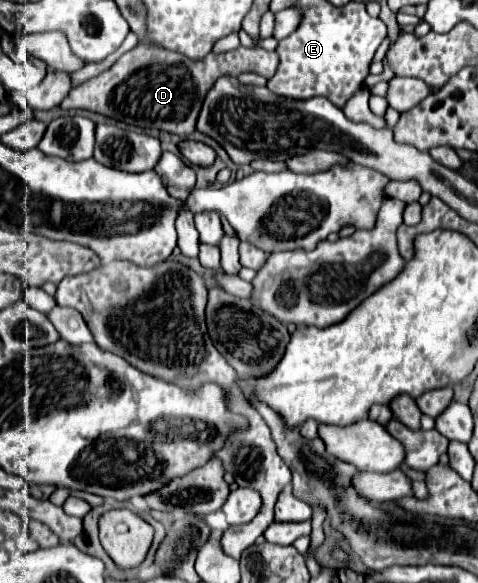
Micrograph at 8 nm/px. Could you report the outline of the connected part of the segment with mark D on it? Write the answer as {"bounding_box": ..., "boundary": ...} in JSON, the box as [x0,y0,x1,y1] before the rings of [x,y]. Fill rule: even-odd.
{"bounding_box":[61,44,277,138],"boundary":[[[137,44],[131,52],[123,54],[109,70],[75,86],[69,92],[69,96],[61,102],[61,108],[83,108],[115,118],[125,124],[167,130],[185,138],[195,130],[195,122],[203,106],[203,100],[217,82],[217,78],[255,72],[269,80],[277,70],[277,64],[277,54],[267,52],[263,48],[241,46],[223,54],[211,52],[209,56],[205,56],[205,60],[191,62],[187,56],[181,56],[177,52],[173,54],[165,48]]]}

